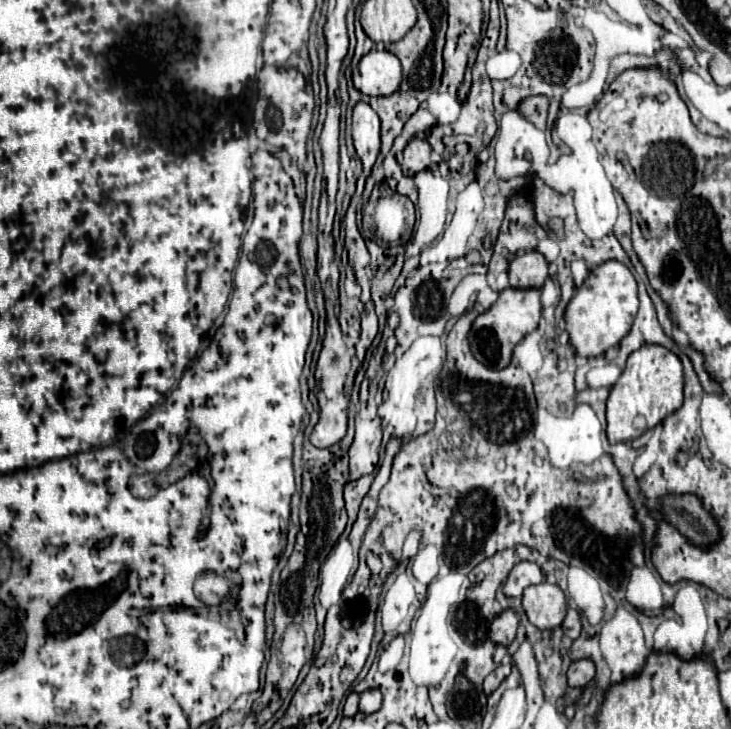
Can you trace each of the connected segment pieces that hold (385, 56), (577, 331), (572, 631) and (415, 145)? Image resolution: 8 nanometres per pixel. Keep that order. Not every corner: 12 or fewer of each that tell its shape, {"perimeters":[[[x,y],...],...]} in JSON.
{"perimeters":[[[369,51],[353,71],[363,95],[387,97],[401,85],[401,63]],[[591,269],[565,309],[575,353],[603,355],[631,331],[637,281]],[[575,609],[567,611],[561,629],[571,639],[581,633],[581,617]],[[425,139],[407,143],[403,175],[413,177],[431,163],[431,147]]]}

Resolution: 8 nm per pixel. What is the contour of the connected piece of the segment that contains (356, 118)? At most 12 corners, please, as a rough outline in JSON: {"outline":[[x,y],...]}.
{"outline":[[359,101],[353,109],[353,145],[369,177],[381,149],[379,115]]}

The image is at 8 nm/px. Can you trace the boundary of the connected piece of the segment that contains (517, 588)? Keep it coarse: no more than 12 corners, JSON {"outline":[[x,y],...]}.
{"outline":[[521,561],[503,585],[507,597],[521,598],[527,585],[543,581],[539,565]]}

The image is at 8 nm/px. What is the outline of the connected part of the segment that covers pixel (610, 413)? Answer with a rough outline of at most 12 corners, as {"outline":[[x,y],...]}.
{"outline":[[631,353],[607,399],[609,443],[629,443],[683,403],[683,365]]}

